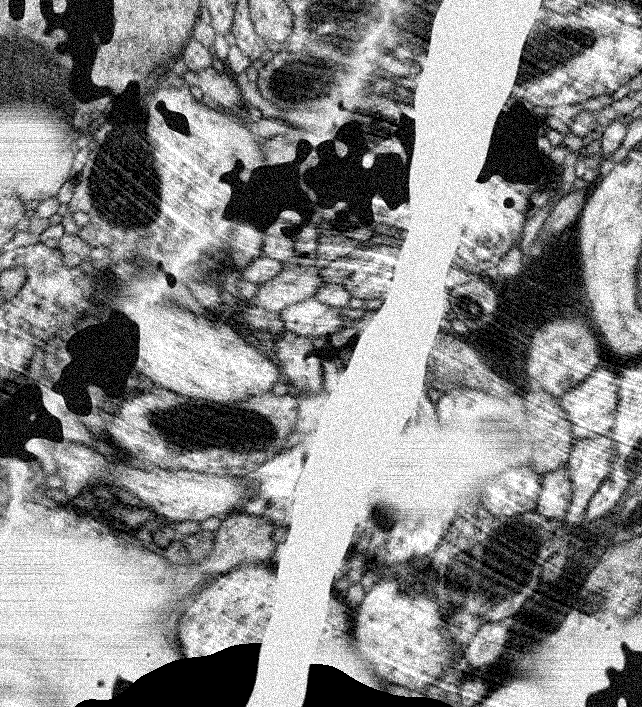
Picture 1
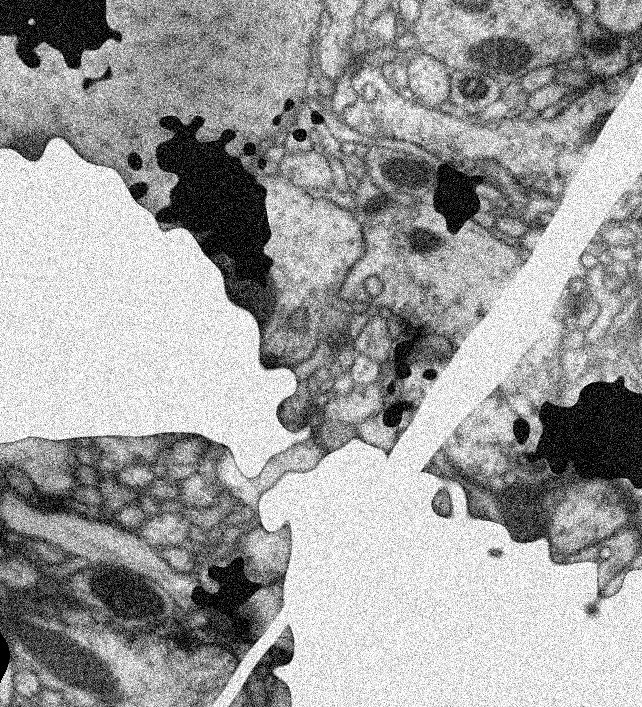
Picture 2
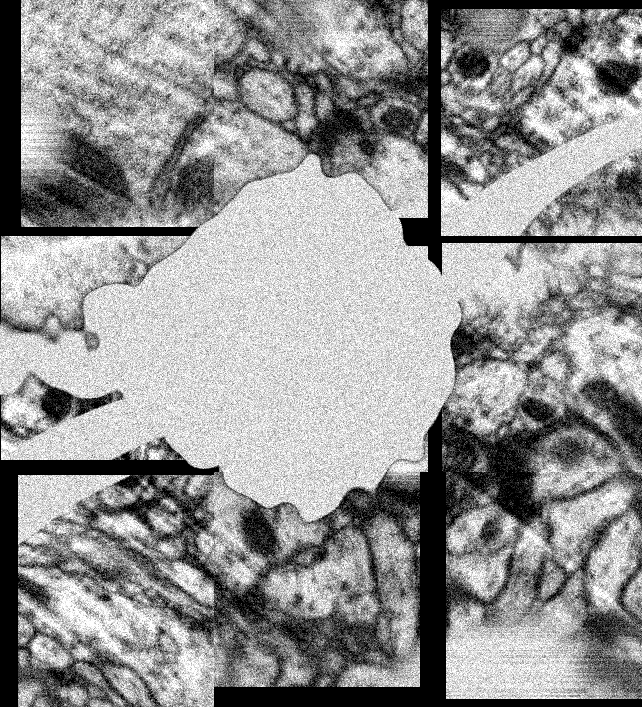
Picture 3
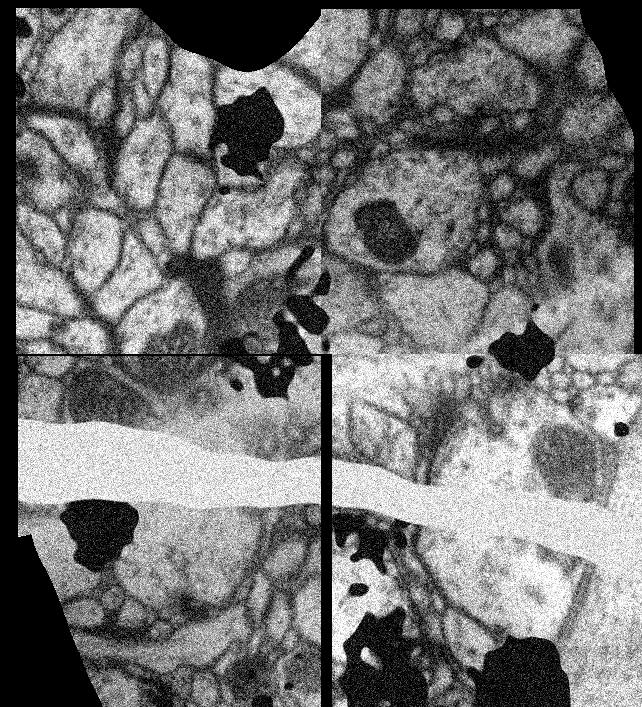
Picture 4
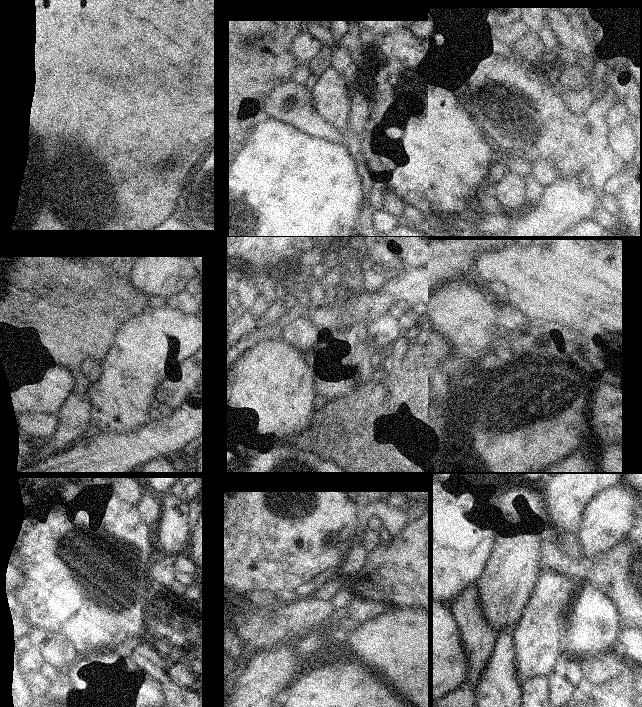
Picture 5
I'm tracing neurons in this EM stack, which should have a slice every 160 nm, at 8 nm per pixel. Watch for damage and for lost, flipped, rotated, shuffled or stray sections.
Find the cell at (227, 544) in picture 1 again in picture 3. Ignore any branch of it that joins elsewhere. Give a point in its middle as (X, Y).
(258, 666)

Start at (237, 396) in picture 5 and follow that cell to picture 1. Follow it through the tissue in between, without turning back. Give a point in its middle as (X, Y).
(207, 361)

